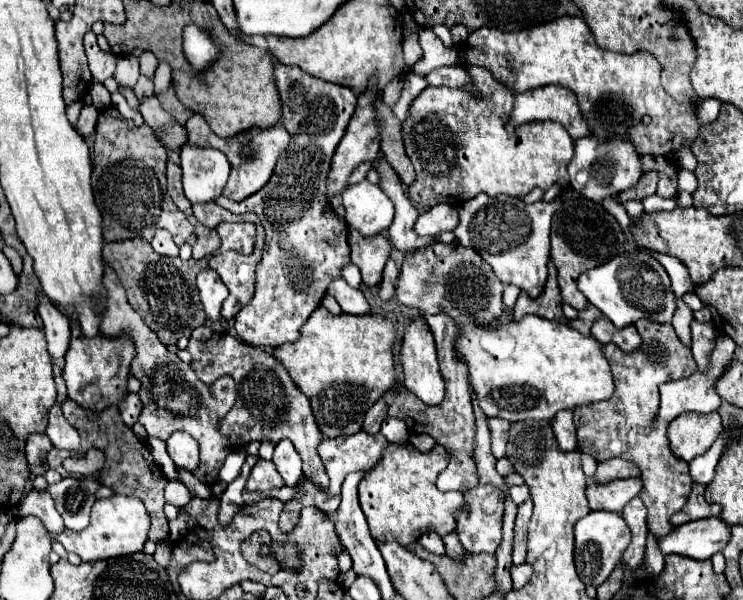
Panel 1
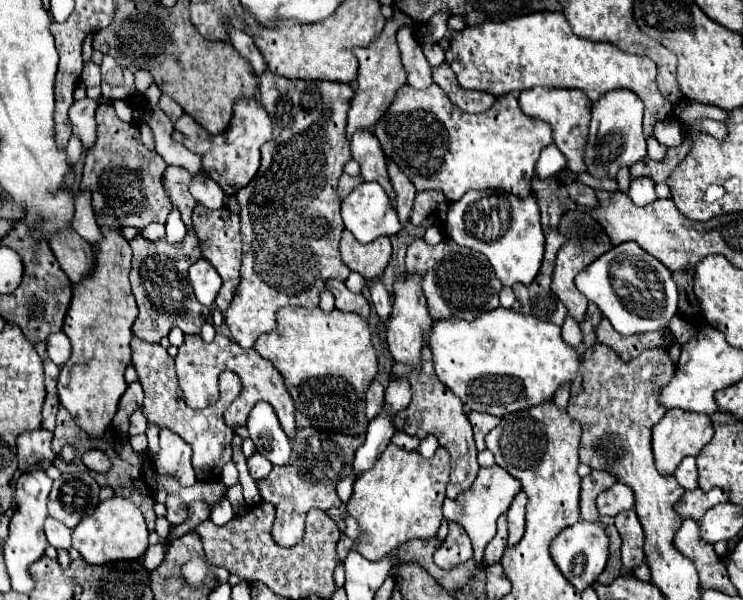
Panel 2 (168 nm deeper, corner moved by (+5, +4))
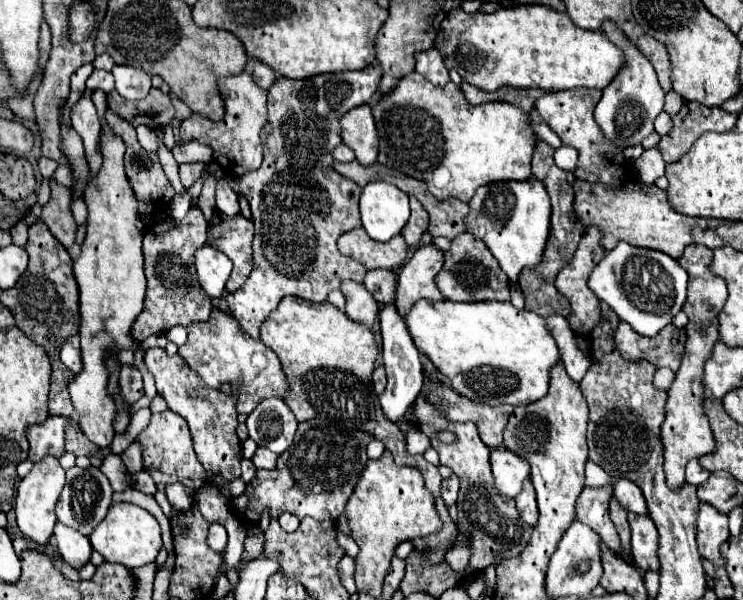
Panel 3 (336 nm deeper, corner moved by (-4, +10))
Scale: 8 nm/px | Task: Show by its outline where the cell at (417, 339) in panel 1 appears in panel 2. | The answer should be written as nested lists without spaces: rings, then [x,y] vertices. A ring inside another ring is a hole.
[[[410,276],[404,280],[394,282],[394,306],[392,314],[388,318],[388,350],[396,362],[402,362],[416,372],[422,370],[422,348],[426,344],[424,336],[432,330],[432,320],[426,308],[426,298],[422,294],[422,288],[418,288],[418,276]]]

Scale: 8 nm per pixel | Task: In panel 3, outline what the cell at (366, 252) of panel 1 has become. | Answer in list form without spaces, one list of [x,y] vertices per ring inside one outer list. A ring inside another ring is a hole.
[[[361,226],[341,234],[337,240],[337,248],[341,254],[361,262],[367,270],[369,268],[397,270],[399,266],[403,266],[407,258],[407,244],[401,234],[391,238],[387,244],[381,244],[371,240]]]

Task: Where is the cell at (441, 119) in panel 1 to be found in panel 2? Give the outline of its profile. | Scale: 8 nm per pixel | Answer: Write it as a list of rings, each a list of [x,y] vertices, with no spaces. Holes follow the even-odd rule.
[[[404,84],[396,94],[394,104],[390,106],[390,112],[386,112],[386,116],[376,124],[374,136],[380,140],[384,154],[388,158],[394,158],[402,166],[402,170],[412,180],[418,192],[442,190],[450,202],[460,200],[460,196],[464,196],[464,192],[468,192],[470,188],[496,188],[522,198],[530,196],[536,160],[542,148],[554,144],[550,124],[526,116],[520,110],[514,94],[498,96],[492,108],[488,108],[482,114],[468,114],[456,108],[438,84],[432,84],[426,90],[414,90],[408,84]]]

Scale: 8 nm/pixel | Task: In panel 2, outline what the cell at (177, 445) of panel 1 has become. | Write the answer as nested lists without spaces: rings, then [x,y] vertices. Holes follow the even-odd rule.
[[[160,430],[160,452],[156,456],[156,470],[160,474],[172,474],[182,486],[192,486],[196,482],[192,468],[192,448],[178,434],[170,430]]]

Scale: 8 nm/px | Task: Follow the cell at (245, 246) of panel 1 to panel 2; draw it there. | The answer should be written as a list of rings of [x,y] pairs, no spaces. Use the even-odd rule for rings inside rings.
[[[188,232],[180,244],[168,244],[166,238],[150,242],[142,236],[136,236],[130,240],[130,246],[134,252],[130,284],[140,310],[132,326],[134,336],[148,342],[160,342],[160,338],[168,336],[170,328],[174,326],[178,326],[184,334],[200,334],[202,324],[210,316],[210,310],[196,300],[188,280],[188,268],[202,258],[198,236]]]

